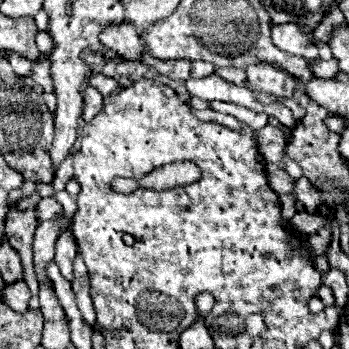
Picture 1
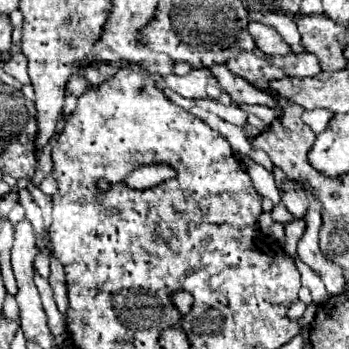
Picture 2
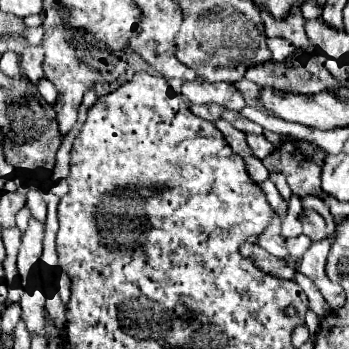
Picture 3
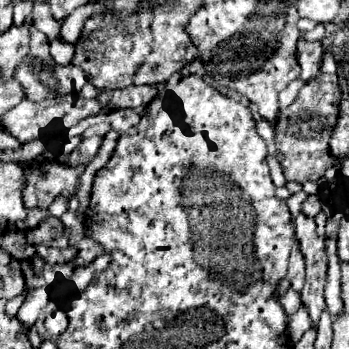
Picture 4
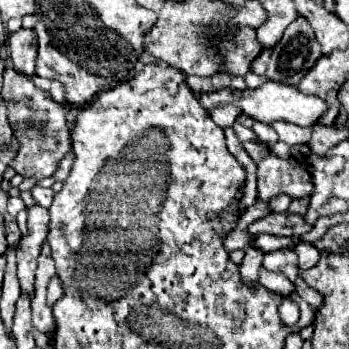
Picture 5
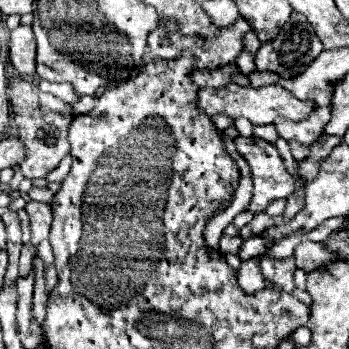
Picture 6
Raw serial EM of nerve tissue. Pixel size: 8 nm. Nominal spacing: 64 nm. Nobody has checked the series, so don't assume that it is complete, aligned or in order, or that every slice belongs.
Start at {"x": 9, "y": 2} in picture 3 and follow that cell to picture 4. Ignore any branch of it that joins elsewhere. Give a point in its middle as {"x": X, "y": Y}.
{"x": 315, "y": 4}

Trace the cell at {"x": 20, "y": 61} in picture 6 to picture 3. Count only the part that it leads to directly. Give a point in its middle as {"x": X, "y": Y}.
{"x": 32, "y": 58}

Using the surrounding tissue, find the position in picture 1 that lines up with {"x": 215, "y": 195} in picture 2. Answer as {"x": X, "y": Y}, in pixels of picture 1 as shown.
{"x": 235, "y": 197}

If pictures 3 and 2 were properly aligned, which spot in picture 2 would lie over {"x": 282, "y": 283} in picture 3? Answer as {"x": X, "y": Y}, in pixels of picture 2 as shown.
{"x": 275, "y": 265}

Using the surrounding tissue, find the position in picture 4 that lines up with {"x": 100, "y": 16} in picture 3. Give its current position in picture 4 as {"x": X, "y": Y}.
{"x": 235, "y": 21}

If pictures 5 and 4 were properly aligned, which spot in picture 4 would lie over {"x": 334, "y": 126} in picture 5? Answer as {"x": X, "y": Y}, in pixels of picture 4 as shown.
{"x": 5, "y": 139}

